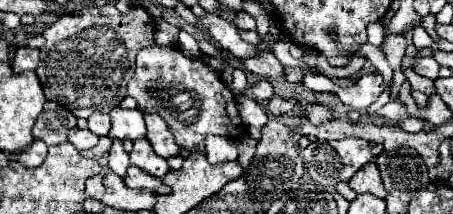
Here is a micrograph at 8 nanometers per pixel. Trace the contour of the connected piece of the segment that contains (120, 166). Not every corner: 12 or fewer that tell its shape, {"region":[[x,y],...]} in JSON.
{"region":[[112,141],[108,167],[124,177],[130,159],[122,141]]}

